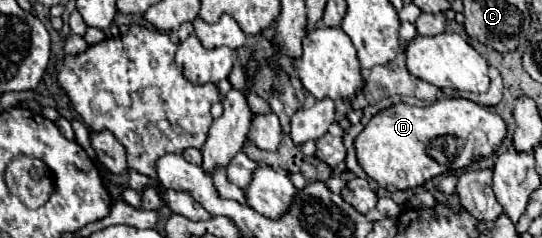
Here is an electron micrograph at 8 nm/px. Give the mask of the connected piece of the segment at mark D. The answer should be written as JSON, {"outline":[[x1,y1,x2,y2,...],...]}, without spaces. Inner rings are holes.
{"outline":[[445,98,423,108,401,102,397,106,381,110,371,118,365,130,357,136,355,150,357,150,357,160,361,168,379,186,387,190,407,190,407,188,417,188,435,176,457,172,471,166,473,162,489,158,499,148,505,134,507,134,507,124,503,122,503,118,485,106,475,104,473,100]]}

